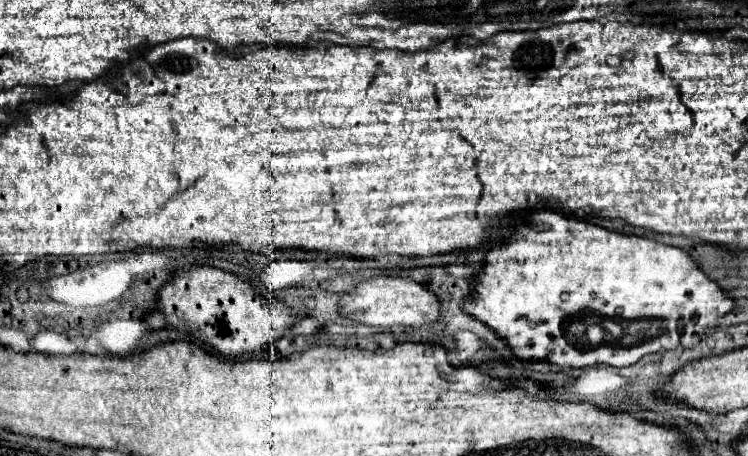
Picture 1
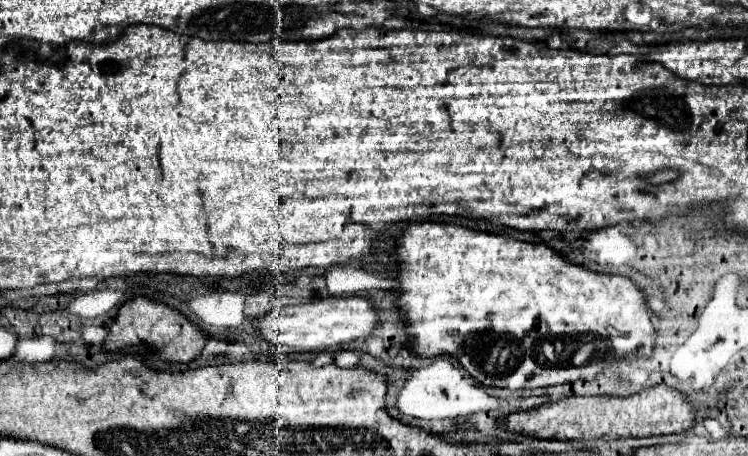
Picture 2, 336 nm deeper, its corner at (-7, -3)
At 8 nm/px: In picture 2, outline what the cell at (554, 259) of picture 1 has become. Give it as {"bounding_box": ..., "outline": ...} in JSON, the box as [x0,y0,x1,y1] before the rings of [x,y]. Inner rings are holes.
{"bounding_box":[399,221,657,389],"outline":[[[423,221],[411,225],[399,239],[399,309],[403,313],[403,319],[409,321],[407,337],[411,341],[411,349],[421,357],[435,357],[441,353],[453,355],[471,377],[475,377],[481,385],[487,387],[507,387],[507,389],[535,389],[535,387],[547,387],[557,383],[569,383],[577,379],[593,381],[599,373],[605,369],[611,369],[613,365],[621,363],[623,359],[639,359],[639,357],[651,357],[655,347],[653,341],[657,337],[657,331],[651,321],[651,307],[647,303],[647,295],[643,289],[635,285],[631,277],[625,275],[609,275],[609,273],[595,273],[589,271],[583,265],[571,263],[565,255],[557,253],[549,245],[535,245],[527,241],[513,239],[507,233],[491,233],[491,231],[479,231],[469,229],[465,225],[457,223],[439,223],[439,221]]]}

